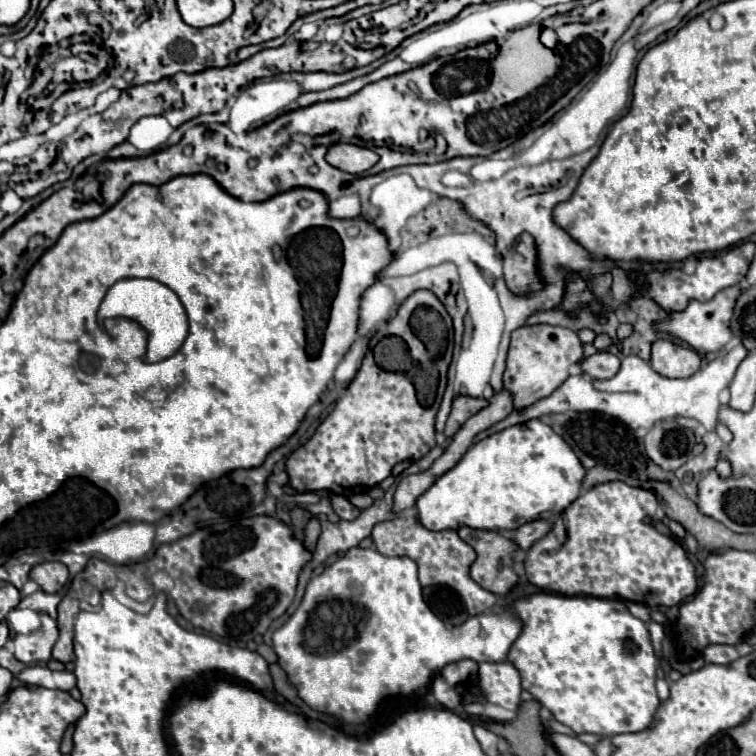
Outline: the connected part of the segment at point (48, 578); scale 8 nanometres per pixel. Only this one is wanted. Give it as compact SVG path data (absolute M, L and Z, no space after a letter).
M47 561L31 569L31 579L35 579L43 591L57 593L57 591L63 591L63 587L67 585L69 571L59 561Z

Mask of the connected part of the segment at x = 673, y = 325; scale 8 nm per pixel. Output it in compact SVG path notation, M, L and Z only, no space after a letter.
M729 287L729 289L719 291L711 301L705 301L705 303L691 301L685 311L671 313L669 319L663 321L657 329L659 331L667 331L667 333L671 333L671 335L687 341L695 351L703 351L703 353L719 351L733 337L731 335L731 329L729 329L729 319L731 319L733 305L735 305L735 299L739 297L739 293L741 293L739 287Z

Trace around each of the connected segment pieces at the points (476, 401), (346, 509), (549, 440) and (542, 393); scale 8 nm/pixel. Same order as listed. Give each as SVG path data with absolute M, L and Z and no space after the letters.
M457 395L457 397L453 399L453 409L451 409L449 419L447 419L447 425L445 425L445 435L447 435L447 437L453 437L453 435L457 433L457 429L459 429L469 417L473 417L477 411L481 411L485 405L487 405L487 399Z
M331 495L331 505L333 505L333 511L339 515L339 519L343 521L353 521L355 517L359 517L359 509L343 495Z
M531 419L521 425L507 427L505 431L493 433L481 439L477 445L469 447L467 453L459 459L459 463L441 475L419 499L417 513L419 523L431 531L473 527L487 531L515 531L521 525L537 519L555 519L567 509L581 491L581 481L585 477L585 469L573 449L543 421Z
M525 325L513 331L507 369L503 373L503 389L515 397L515 409L525 409L535 401L551 395L567 377L569 367L583 359L583 349L577 333L551 325Z

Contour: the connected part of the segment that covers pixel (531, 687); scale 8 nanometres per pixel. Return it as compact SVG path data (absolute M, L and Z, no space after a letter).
M533 593L513 603L511 613L521 619L523 629L507 653L507 661L521 673L523 689L529 691L541 707L571 727L575 733L619 735L643 731L659 705L655 691L657 657L651 645L649 631L643 621L633 617L623 601L599 599L589 595L559 595L559 593Z

